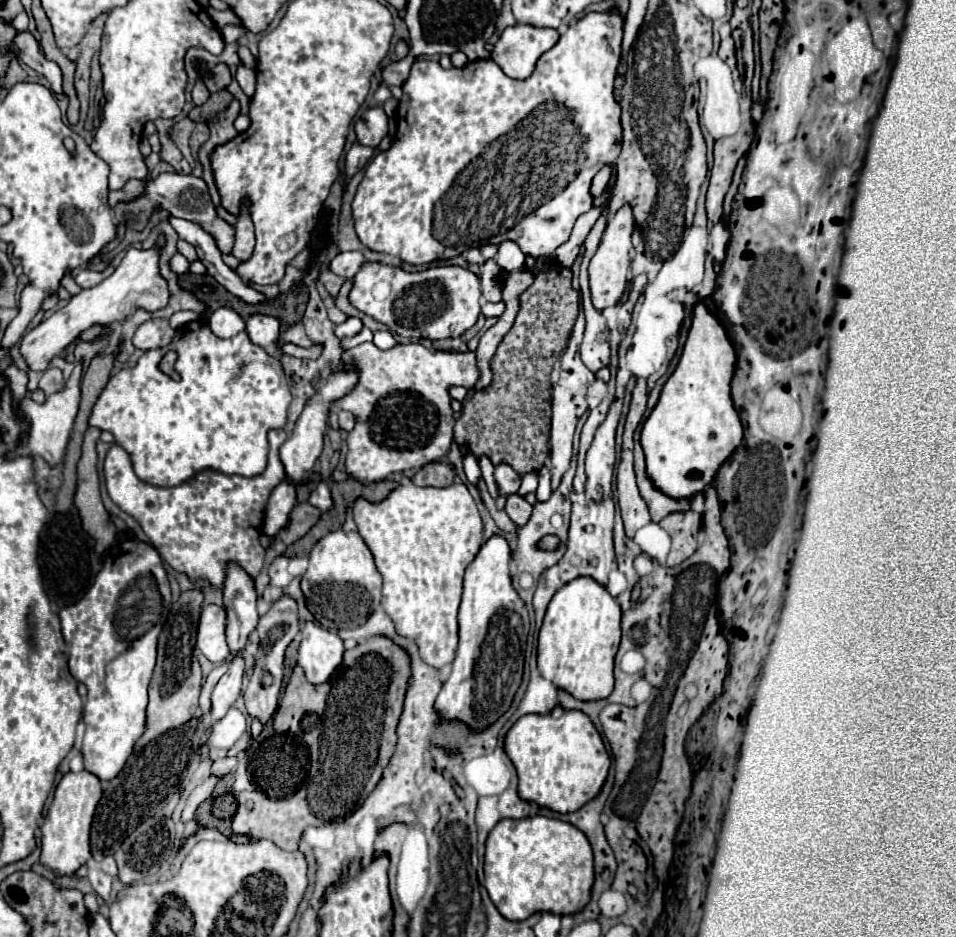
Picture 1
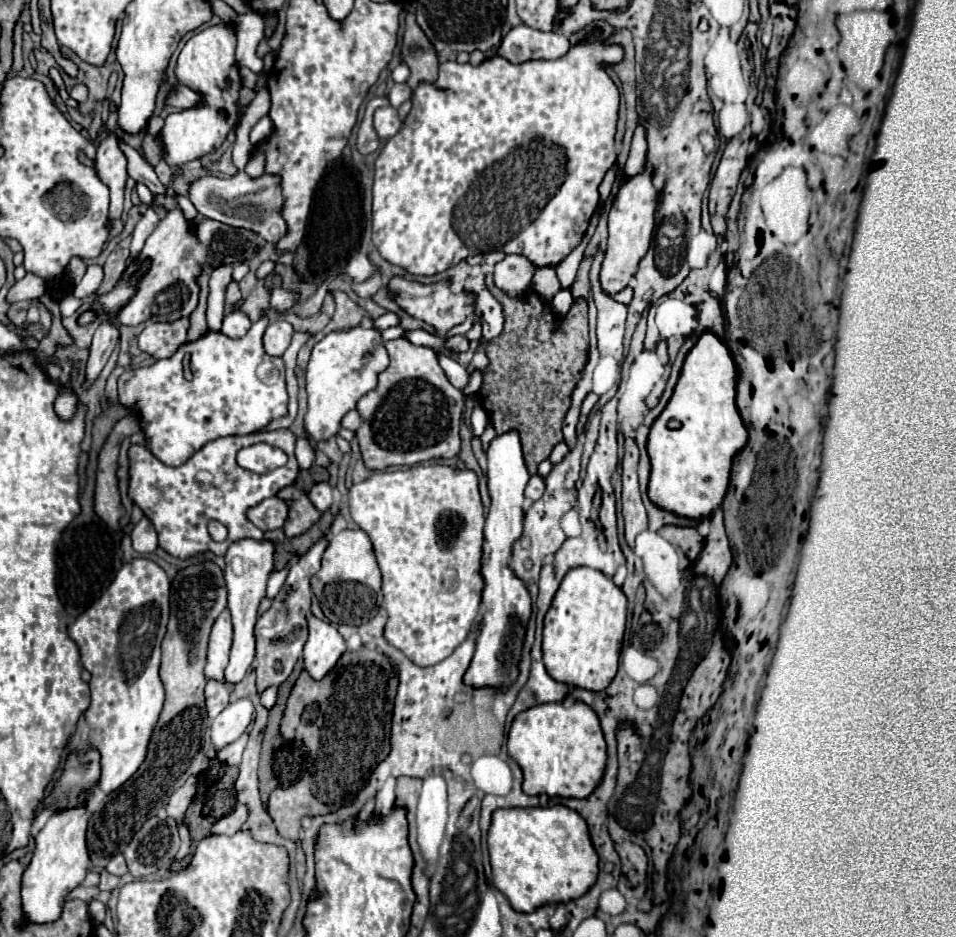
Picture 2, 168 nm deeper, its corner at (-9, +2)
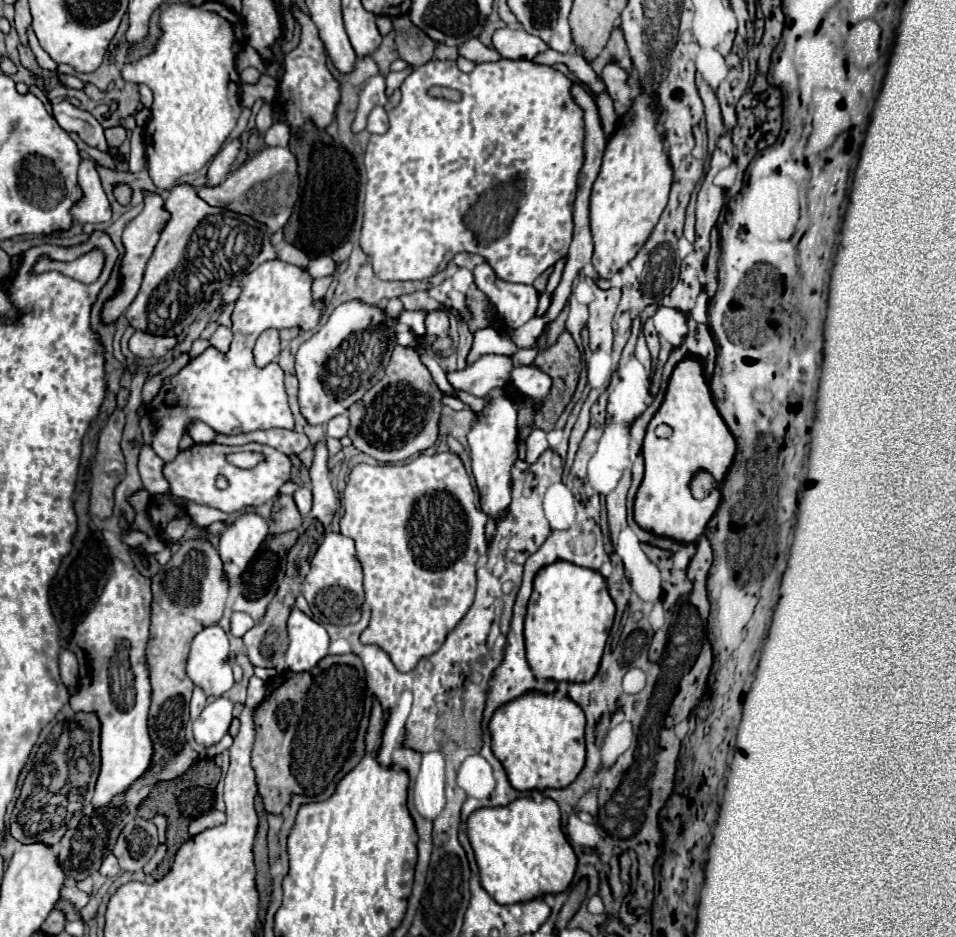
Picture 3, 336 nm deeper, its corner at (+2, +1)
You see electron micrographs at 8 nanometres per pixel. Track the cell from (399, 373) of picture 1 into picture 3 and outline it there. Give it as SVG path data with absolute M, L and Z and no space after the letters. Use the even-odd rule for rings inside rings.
M396 346L390 358L388 368L384 370L384 378L378 380L364 396L360 402L352 404L350 408L350 430L348 436L352 440L352 444L370 454L372 458L376 458L378 462L400 462L406 460L414 454L420 454L422 450L430 448L436 438L438 438L438 420L440 420L440 408L442 408L442 392L434 386L432 376L428 372L428 368L420 362L418 352L414 348L404 348L404 346ZM414 410L422 410L422 414L414 414Z

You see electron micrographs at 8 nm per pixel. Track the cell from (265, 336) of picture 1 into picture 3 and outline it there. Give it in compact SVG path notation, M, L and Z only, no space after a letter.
M266 330L258 336L256 346L254 346L254 360L256 366L264 368L270 362L274 362L280 354L280 338L278 338L278 330Z

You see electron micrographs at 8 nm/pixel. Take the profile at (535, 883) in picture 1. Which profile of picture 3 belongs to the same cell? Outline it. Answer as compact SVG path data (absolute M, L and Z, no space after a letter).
M518 798L508 806L480 808L468 818L468 840L476 856L480 884L498 904L564 892L576 872L576 854L562 832L560 808L552 798L544 798L540 804L532 798Z

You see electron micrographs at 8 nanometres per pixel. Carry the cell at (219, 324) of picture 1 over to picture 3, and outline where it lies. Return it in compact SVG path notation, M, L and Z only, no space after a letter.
M218 326L210 338L210 346L214 346L220 352L228 352L230 342L232 342L232 330L226 326Z

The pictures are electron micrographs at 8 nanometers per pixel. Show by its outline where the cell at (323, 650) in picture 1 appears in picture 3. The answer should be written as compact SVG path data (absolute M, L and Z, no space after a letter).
M292 608L288 616L288 650L286 650L286 668L292 672L306 672L314 668L326 654L330 636L312 618L308 618L298 608Z

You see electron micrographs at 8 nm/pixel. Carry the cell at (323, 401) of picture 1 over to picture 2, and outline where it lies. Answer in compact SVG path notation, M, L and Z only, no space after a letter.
M355 327L349 331L333 331L321 339L311 353L307 365L307 393L309 411L305 415L305 433L311 443L327 441L337 435L341 419L347 411L355 409L355 403L377 387L377 373L389 363L383 347L381 333L373 327Z

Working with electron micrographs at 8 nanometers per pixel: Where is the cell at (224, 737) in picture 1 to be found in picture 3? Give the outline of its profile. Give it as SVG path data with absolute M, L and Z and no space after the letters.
M224 696L214 698L202 710L202 714L196 718L192 726L194 740L202 746L214 746L228 732L230 722L232 722L232 702Z

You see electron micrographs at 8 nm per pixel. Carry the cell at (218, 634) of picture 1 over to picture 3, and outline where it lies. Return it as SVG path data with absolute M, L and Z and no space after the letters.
M208 626L190 644L186 662L188 678L204 690L206 696L222 696L232 688L232 666L230 666L230 644L228 636L220 626Z

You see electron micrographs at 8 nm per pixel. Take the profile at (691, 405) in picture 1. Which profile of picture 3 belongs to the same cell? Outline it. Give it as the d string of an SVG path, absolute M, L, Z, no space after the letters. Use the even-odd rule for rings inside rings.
M692 358L682 360L676 366L676 370L674 370L674 374L670 378L666 398L664 398L660 410L656 412L656 416L650 420L648 432L646 432L646 438L644 438L642 454L644 454L644 460L646 460L646 474L644 474L644 480L640 484L640 488L638 488L636 502L634 502L634 520L636 520L636 524L640 528L652 532L654 536L670 538L670 540L680 542L680 544L698 542L698 538L704 534L704 528L706 528L708 520L716 512L722 494L720 494L720 490L712 490L704 500L696 500L692 496L692 492L690 492L690 478L698 470L708 470L718 482L722 482L726 472L728 472L728 468L730 468L730 464L732 464L734 452L736 452L734 436L730 434L728 426L724 424L722 416L718 414L718 410L716 410L716 406L712 402L708 384L704 380L704 368L700 368L700 364L696 364L696 360L692 360ZM660 424L668 424L672 428L672 436L670 438L658 438L654 434L656 426L660 426Z

